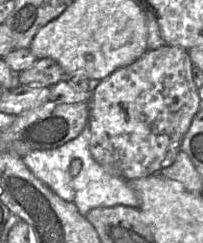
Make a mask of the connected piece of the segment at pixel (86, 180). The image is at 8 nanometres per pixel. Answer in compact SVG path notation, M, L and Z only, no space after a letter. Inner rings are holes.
M87 124L78 137L59 147L27 153L23 157L24 163L54 193L65 201L72 202L83 216L96 207L125 205L140 209L141 201L128 181L109 174L94 160L89 149L90 138L90 127ZM75 159L81 161L82 168L78 175L72 176L70 164Z

